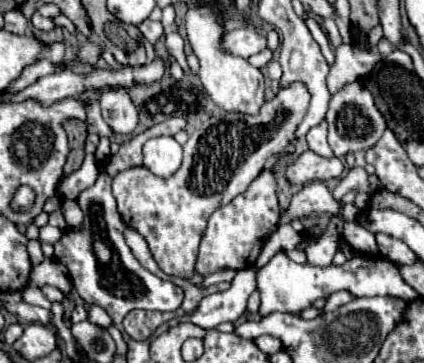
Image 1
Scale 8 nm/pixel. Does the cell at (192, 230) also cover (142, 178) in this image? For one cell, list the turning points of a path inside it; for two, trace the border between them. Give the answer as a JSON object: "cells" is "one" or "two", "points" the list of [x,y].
{"cells":"one","points":[[163,208]]}

